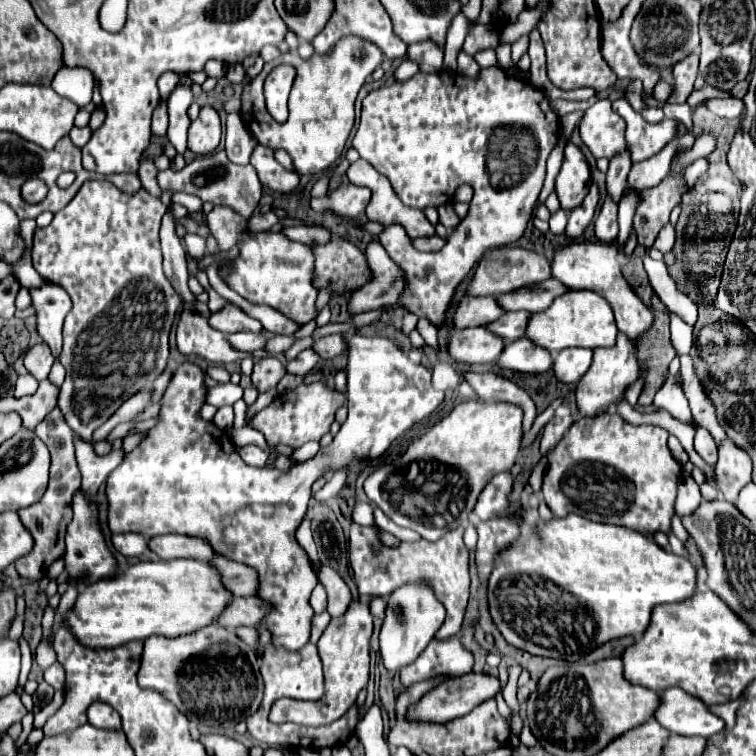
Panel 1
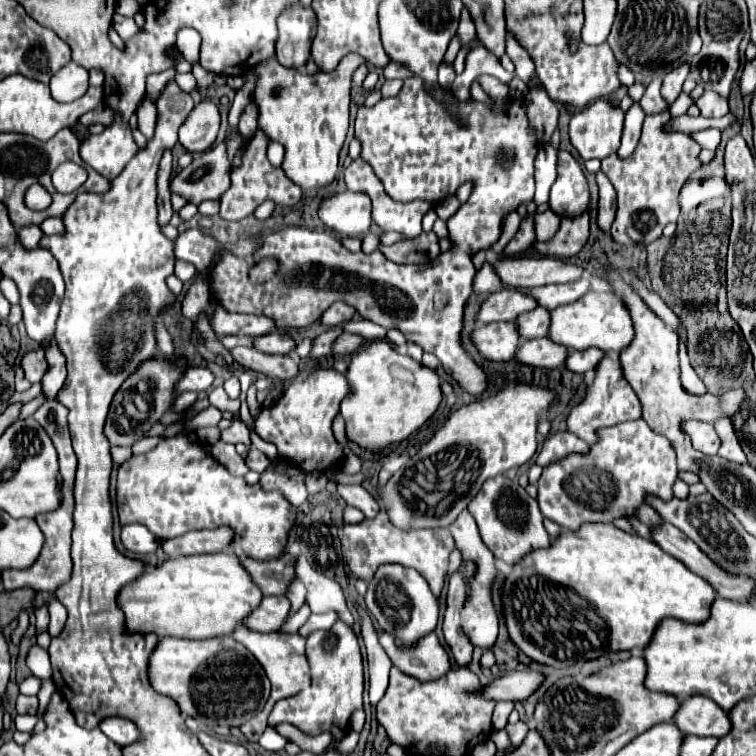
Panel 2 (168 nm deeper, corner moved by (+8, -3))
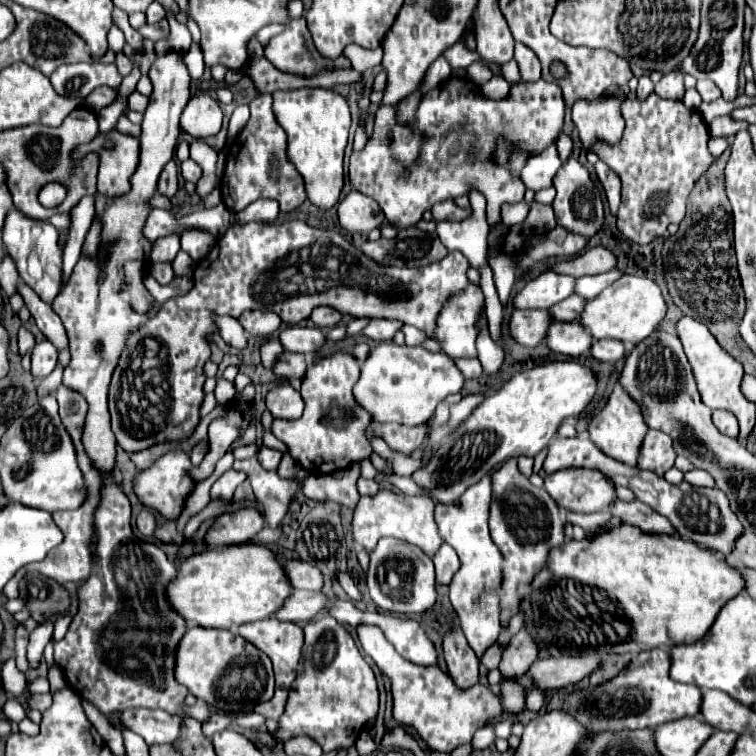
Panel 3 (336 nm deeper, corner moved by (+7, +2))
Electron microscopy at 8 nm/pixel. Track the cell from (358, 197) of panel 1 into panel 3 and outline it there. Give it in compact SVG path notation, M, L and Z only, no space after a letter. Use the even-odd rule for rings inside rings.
M355 189L341 199L337 205L337 215L341 227L351 233L369 233L385 221L385 213L379 209L377 201Z

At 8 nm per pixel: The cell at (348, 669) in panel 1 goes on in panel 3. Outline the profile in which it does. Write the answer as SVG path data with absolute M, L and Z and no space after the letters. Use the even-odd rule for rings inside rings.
M321 615L305 625L303 663L289 689L285 713L273 733L275 741L285 743L291 737L307 735L315 739L323 753L355 745L359 733L379 711L379 689L375 673L361 657L349 631L331 615Z

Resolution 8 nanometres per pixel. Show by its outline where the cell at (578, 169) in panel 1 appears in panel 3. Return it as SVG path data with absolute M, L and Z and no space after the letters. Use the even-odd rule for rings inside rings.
M573 157L559 169L559 173L555 175L555 181L553 181L555 189L557 189L557 197L553 201L553 209L555 209L555 217L557 217L557 223L561 227L565 227L567 231L571 233L579 233L587 239L591 239L593 235L597 235L601 229L603 229L603 223L605 223L605 213L603 213L603 201L601 201L601 195L597 197L597 187L595 183L591 181L587 169L575 161Z

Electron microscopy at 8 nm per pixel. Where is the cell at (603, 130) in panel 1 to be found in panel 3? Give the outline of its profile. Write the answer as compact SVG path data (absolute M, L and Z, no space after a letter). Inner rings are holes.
M597 97L595 101L575 101L573 109L573 123L579 131L583 147L597 139L607 143L617 143L623 135L623 117L619 111L621 101L617 97Z

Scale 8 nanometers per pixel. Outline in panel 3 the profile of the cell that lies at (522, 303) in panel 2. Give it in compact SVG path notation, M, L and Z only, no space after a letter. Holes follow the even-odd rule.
M547 271L537 279L525 283L525 287L515 295L515 309L549 309L551 305L567 299L575 291L575 279L571 275L561 275Z

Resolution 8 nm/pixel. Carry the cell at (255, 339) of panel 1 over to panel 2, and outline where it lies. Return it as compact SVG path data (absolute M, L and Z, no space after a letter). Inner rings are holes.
M272 330L272 334L264 334L262 338L254 338L254 348L264 354L288 354L294 346L296 342L290 336L276 330Z

